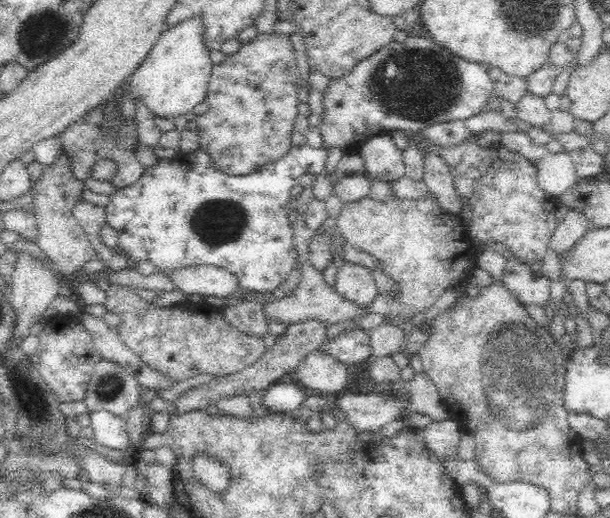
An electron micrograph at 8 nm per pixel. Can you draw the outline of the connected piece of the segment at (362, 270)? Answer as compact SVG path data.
M345 263L339 268L334 289L345 300L367 309L379 294L379 288L369 269L359 264Z

